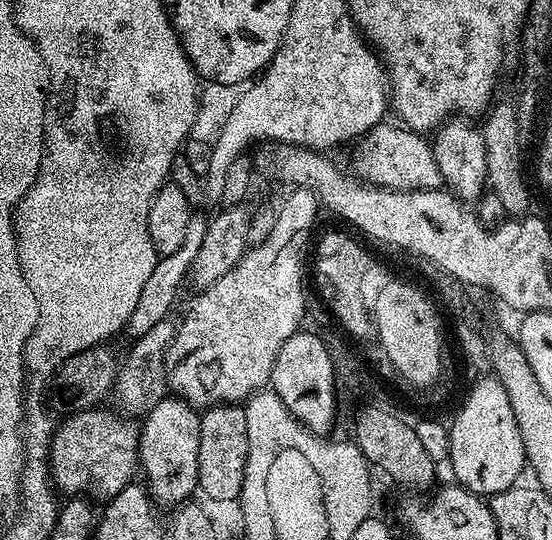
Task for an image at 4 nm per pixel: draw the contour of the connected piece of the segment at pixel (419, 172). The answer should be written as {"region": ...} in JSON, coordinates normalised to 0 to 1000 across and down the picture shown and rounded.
{"region":[[[692,226],[649,257],[643,278],[645,324],[659,322],[663,343],[712,352],[792,352],[804,343],[788,280],[761,246],[732,233]]]}

